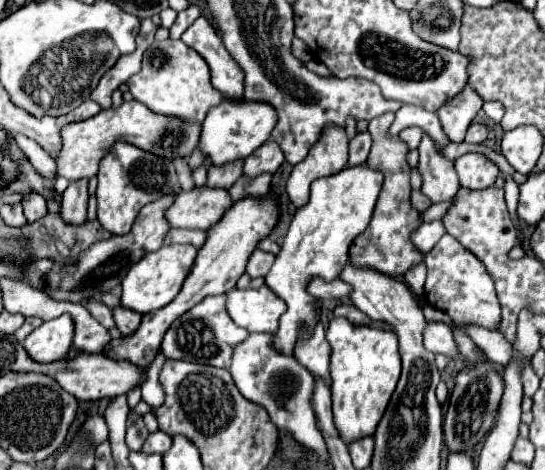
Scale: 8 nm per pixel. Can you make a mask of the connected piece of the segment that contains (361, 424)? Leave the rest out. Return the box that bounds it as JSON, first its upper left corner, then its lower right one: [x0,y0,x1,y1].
[326,317,400,445]

